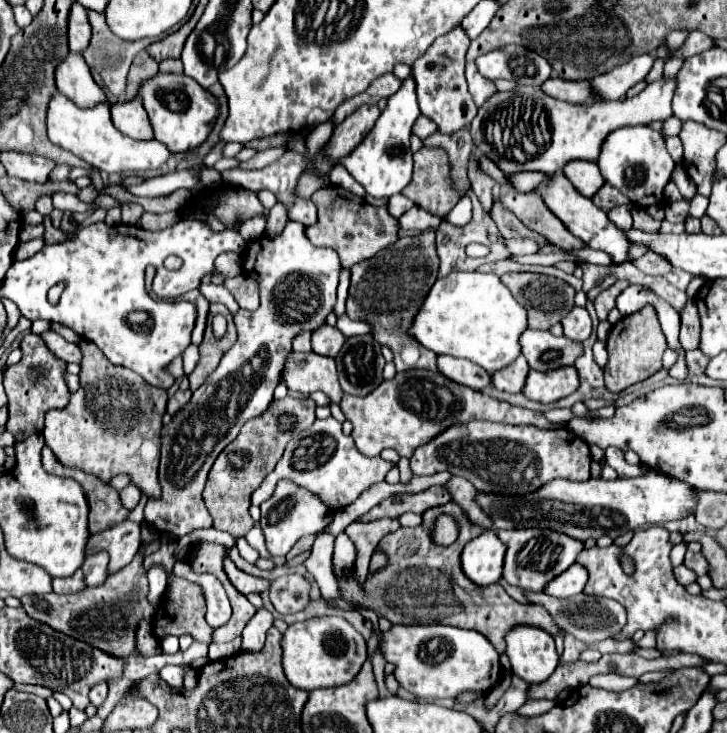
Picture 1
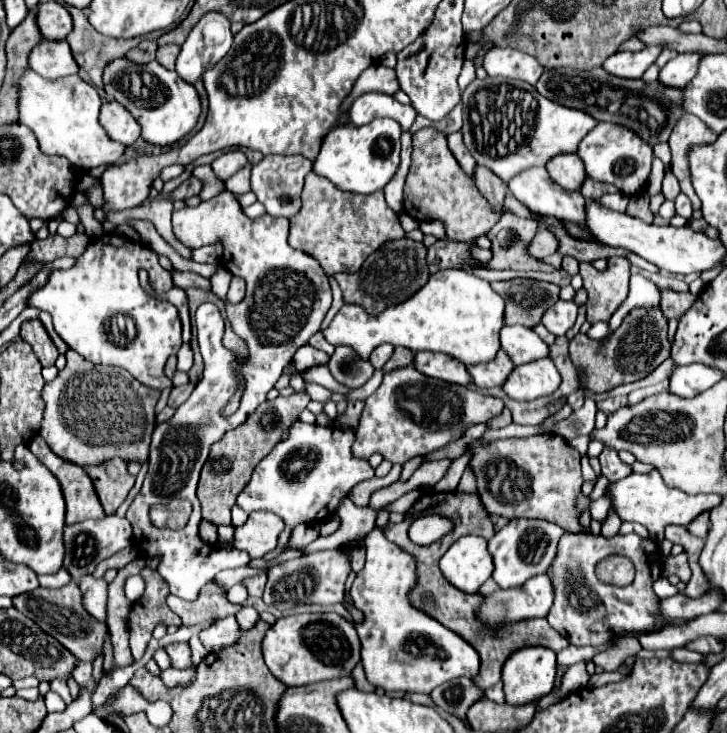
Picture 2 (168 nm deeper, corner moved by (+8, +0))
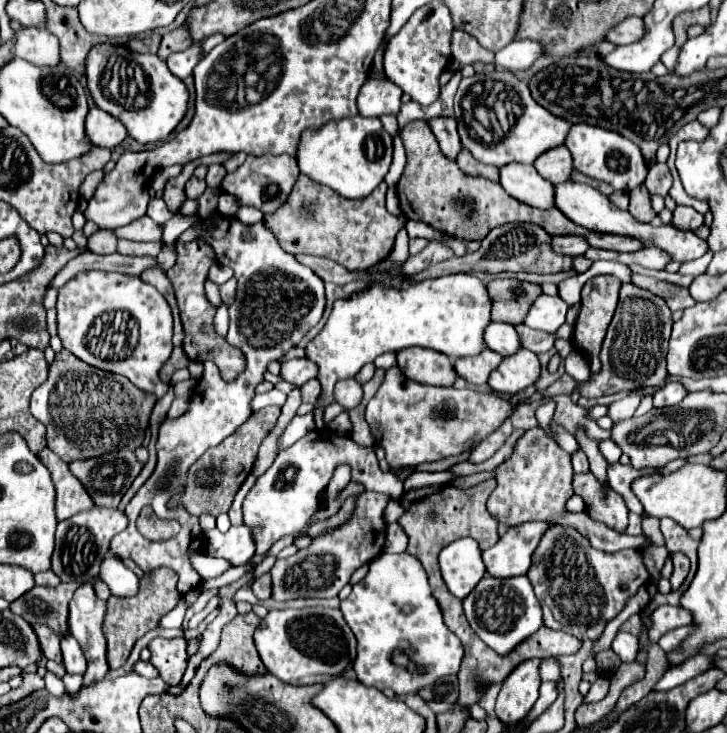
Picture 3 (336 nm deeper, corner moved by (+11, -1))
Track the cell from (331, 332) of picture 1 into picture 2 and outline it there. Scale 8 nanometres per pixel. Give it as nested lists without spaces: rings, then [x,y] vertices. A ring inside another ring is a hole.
[[[303,345],[293,357],[293,365],[297,373],[305,373],[307,369],[317,367],[317,365],[327,365],[327,361],[329,361],[329,355],[319,349],[313,349],[311,345]]]

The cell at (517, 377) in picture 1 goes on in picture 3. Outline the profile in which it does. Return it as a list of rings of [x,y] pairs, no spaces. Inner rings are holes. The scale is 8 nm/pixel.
[[[484,350],[476,358],[460,358],[454,362],[456,374],[460,374],[470,384],[486,384],[492,370],[496,370],[502,362],[502,356],[494,350]]]

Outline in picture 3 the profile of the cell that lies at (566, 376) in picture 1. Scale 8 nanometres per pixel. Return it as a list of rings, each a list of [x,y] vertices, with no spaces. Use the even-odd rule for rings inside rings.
[[[520,350],[512,358],[504,358],[500,368],[496,368],[490,374],[488,384],[492,390],[502,392],[502,394],[516,394],[532,384],[538,382],[540,378],[540,360],[534,352],[530,350]]]

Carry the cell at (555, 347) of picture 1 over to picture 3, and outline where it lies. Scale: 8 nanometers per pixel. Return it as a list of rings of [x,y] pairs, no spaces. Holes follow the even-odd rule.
[[[490,322],[488,330],[484,332],[484,342],[490,350],[498,352],[500,356],[514,356],[518,350],[522,350],[520,334],[514,326],[502,324],[502,322]]]

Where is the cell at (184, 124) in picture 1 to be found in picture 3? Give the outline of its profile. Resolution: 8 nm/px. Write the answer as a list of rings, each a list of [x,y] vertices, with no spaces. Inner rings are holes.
[[[100,44],[88,54],[86,78],[98,108],[124,122],[128,134],[140,144],[162,142],[188,112],[188,88],[176,78],[164,60],[152,54],[138,54],[126,46]]]

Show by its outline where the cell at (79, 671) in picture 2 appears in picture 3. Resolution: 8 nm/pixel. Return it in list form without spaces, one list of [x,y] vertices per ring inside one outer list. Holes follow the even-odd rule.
[[[68,636],[68,638],[60,638],[62,644],[62,656],[64,656],[64,666],[68,674],[84,674],[86,670],[86,658],[84,652],[80,650],[80,644],[76,642],[76,638]]]

